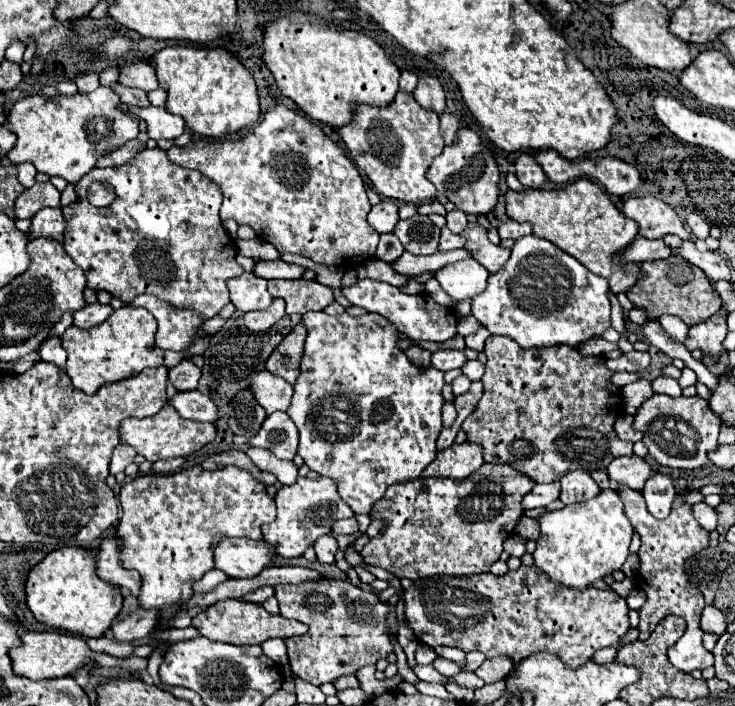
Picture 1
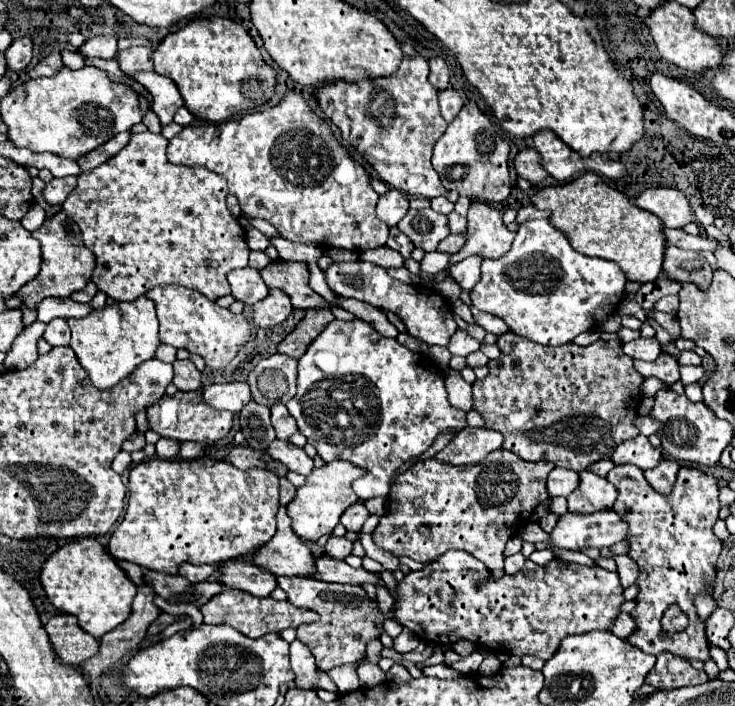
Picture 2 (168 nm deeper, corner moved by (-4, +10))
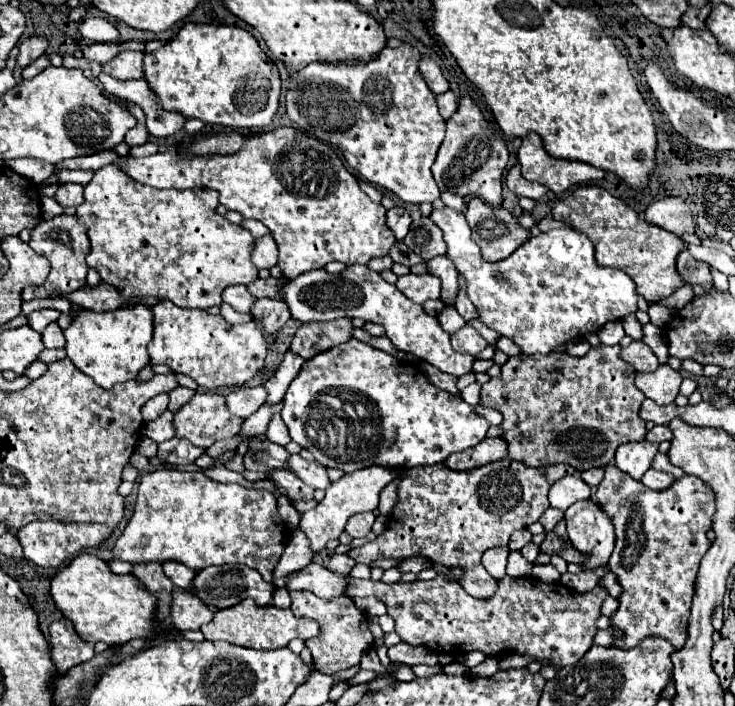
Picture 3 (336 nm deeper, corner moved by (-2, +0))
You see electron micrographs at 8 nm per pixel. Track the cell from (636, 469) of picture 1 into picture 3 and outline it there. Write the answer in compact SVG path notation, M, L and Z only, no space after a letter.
M649 441L625 443L625 445L619 445L615 453L615 465L623 473L631 475L633 479L641 479L641 475L649 469L655 453L657 453L655 443L649 443Z

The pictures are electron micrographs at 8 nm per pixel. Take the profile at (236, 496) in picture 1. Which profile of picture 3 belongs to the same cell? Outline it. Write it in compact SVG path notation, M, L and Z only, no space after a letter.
M157 469L141 477L133 517L117 539L113 555L129 563L173 559L195 571L207 565L243 563L273 583L273 569L285 549L285 537L287 529L271 491L217 483L201 471Z

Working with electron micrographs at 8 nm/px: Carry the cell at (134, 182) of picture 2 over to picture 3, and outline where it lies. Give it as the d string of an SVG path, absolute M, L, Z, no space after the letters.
M105 165L101 167L95 177L91 179L89 185L85 185L85 203L81 207L77 207L77 217L89 227L89 241L91 241L91 249L87 255L87 265L97 269L101 279L105 283L113 283L113 287L117 287L127 299L133 297L145 297L145 295L161 295L161 299L169 299L179 307L199 307L199 309L207 309L213 305L221 305L221 293L225 287L229 285L247 285L251 281L257 279L259 269L253 265L251 261L251 253L255 247L255 239L253 235L243 229L241 225L233 225L229 223L223 215L217 215L217 205L219 205L219 195L213 189L155 189L155 187L147 187L141 185L133 179L129 179L129 175L125 175L117 165Z

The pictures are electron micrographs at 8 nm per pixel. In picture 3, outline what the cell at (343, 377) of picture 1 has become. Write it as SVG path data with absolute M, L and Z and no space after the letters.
M357 339L323 351L301 367L285 393L281 417L291 439L303 449L311 451L317 463L341 471L357 471L371 465L411 469L417 465L443 463L451 453L481 443L489 431L487 419L477 415L475 407L467 405L461 395L453 395L431 385L429 379L415 367L405 365L385 351L379 351Z

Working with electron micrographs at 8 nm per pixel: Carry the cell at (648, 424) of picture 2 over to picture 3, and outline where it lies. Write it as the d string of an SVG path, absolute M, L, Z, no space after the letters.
M655 425L649 433L647 433L647 441L651 443L661 443L661 441L671 441L673 433L669 427L663 427L663 425Z

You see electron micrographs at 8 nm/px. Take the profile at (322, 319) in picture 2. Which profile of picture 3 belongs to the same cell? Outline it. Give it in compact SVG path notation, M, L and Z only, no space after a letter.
M345 319L321 321L321 323L305 323L297 329L291 349L299 353L303 359L311 359L335 345L347 343L353 337L353 323Z

